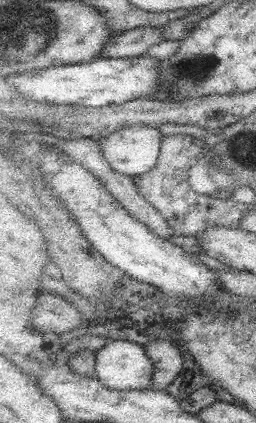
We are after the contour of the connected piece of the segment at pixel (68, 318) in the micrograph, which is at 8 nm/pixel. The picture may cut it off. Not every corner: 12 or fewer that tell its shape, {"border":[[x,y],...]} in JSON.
{"border":[[52,288],[38,296],[35,326],[71,331],[79,309]]}

